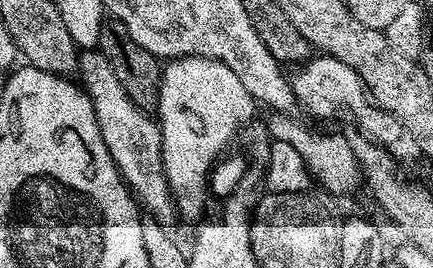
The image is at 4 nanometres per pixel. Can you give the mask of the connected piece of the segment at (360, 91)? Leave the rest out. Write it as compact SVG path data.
M315 57L302 63L298 67L299 71L290 75L295 101L300 107L304 106L315 118L331 118L342 110L348 110L352 120L356 122L354 125L372 142L384 148L394 148L399 141L404 141L405 131L402 124L371 101L367 87L357 76L357 72L353 72L353 68L341 64L341 60L336 58Z

